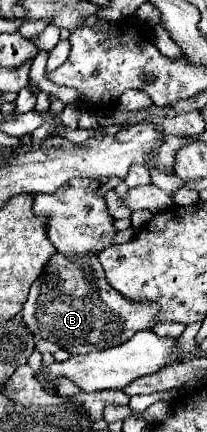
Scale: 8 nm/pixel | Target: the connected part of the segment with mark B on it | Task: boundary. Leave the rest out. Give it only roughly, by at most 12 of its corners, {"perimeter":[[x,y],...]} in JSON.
{"perimeter":[[52,254],[22,318],[70,354],[154,326],[96,256]]}

